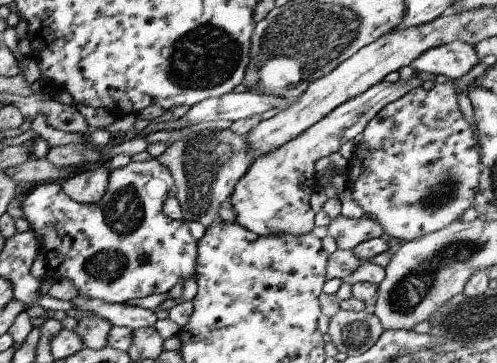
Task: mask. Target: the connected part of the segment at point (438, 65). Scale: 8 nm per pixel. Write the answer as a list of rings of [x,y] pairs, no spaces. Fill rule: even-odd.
[[[451,41],[423,51],[409,66],[413,71],[429,72],[438,79],[457,79],[480,62],[472,44]]]

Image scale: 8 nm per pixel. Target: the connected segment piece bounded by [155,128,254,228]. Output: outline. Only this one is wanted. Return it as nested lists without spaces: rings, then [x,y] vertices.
[[[229,128],[202,129],[189,132],[180,140],[166,145],[155,159],[169,169],[182,220],[195,221],[207,228],[218,220],[216,214],[219,205],[228,202],[233,186],[245,174],[254,154],[248,149],[245,135],[232,133]]]

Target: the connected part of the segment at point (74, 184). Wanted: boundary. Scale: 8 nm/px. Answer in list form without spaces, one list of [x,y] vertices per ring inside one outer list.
[[[99,166],[98,168],[85,169],[84,172],[76,171],[60,182],[63,192],[75,202],[93,204],[101,200],[104,195],[108,170]]]

